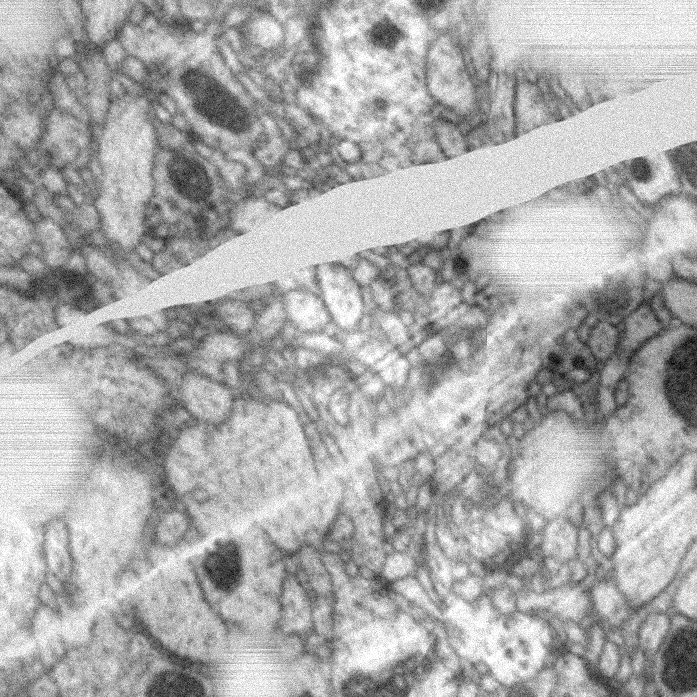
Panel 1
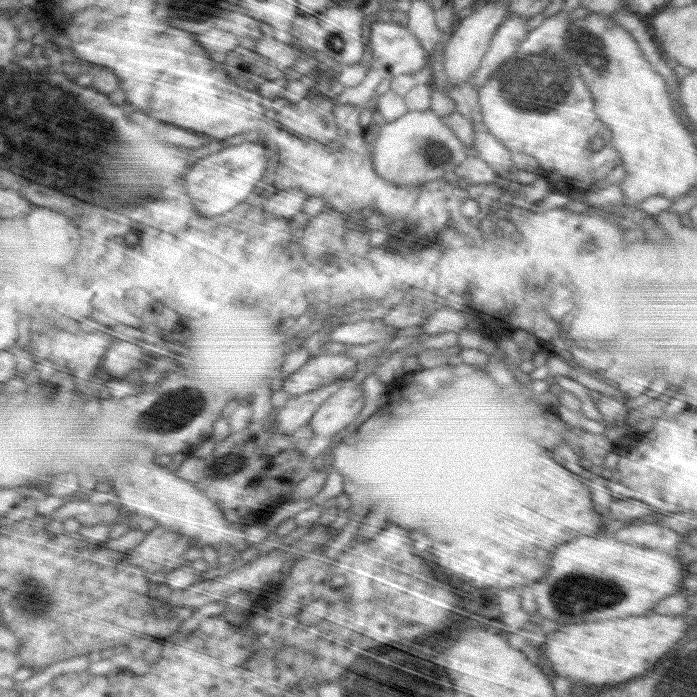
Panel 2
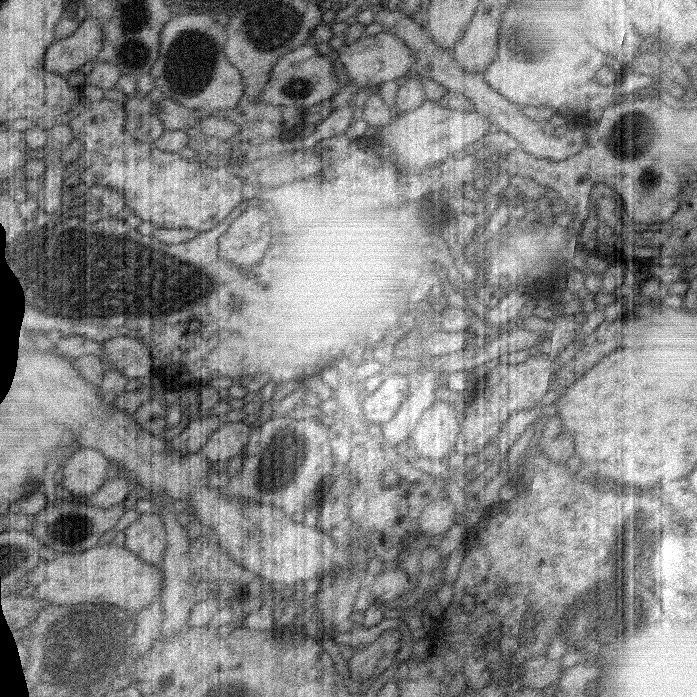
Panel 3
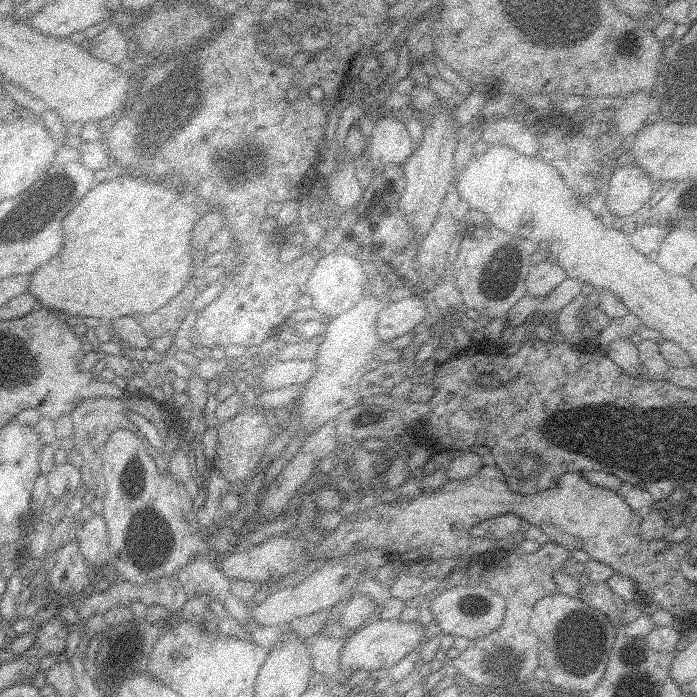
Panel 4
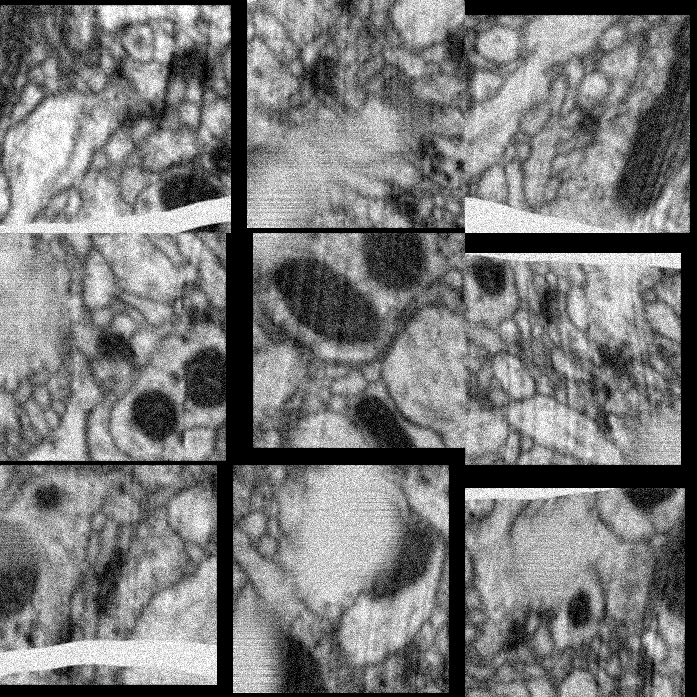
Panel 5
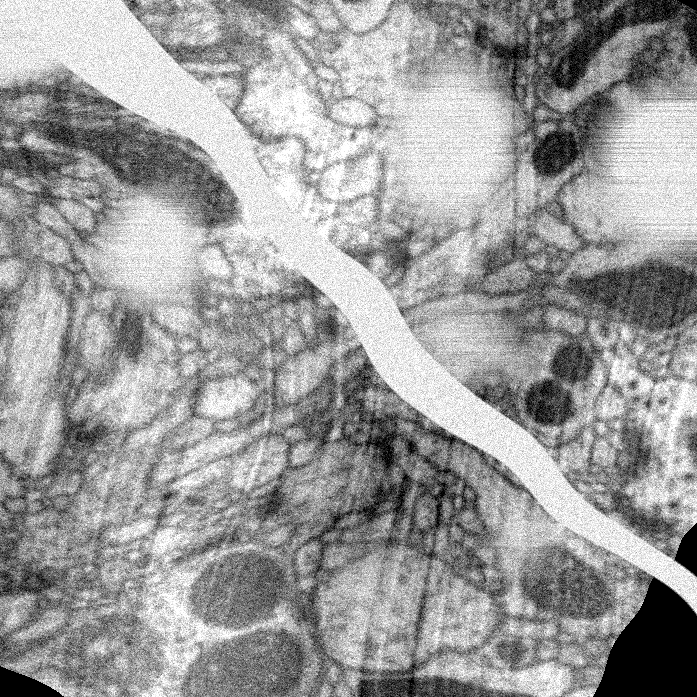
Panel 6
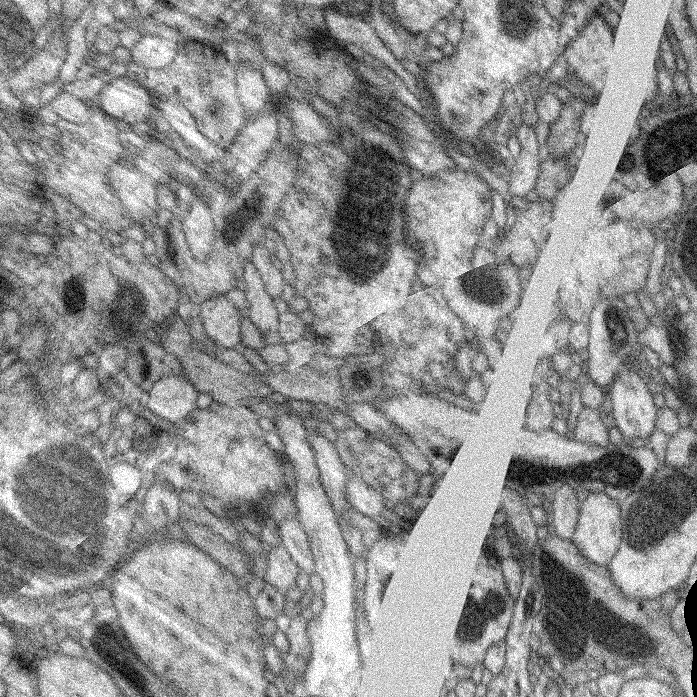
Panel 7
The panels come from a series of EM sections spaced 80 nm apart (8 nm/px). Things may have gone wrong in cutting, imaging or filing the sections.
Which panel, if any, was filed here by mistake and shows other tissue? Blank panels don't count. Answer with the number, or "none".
none

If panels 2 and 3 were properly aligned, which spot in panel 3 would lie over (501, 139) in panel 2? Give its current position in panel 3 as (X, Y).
(511, 105)

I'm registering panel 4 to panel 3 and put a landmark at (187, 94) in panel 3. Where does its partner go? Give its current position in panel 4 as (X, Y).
(583, 610)

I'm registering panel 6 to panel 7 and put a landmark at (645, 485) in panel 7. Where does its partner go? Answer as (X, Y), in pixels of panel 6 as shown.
(580, 138)

